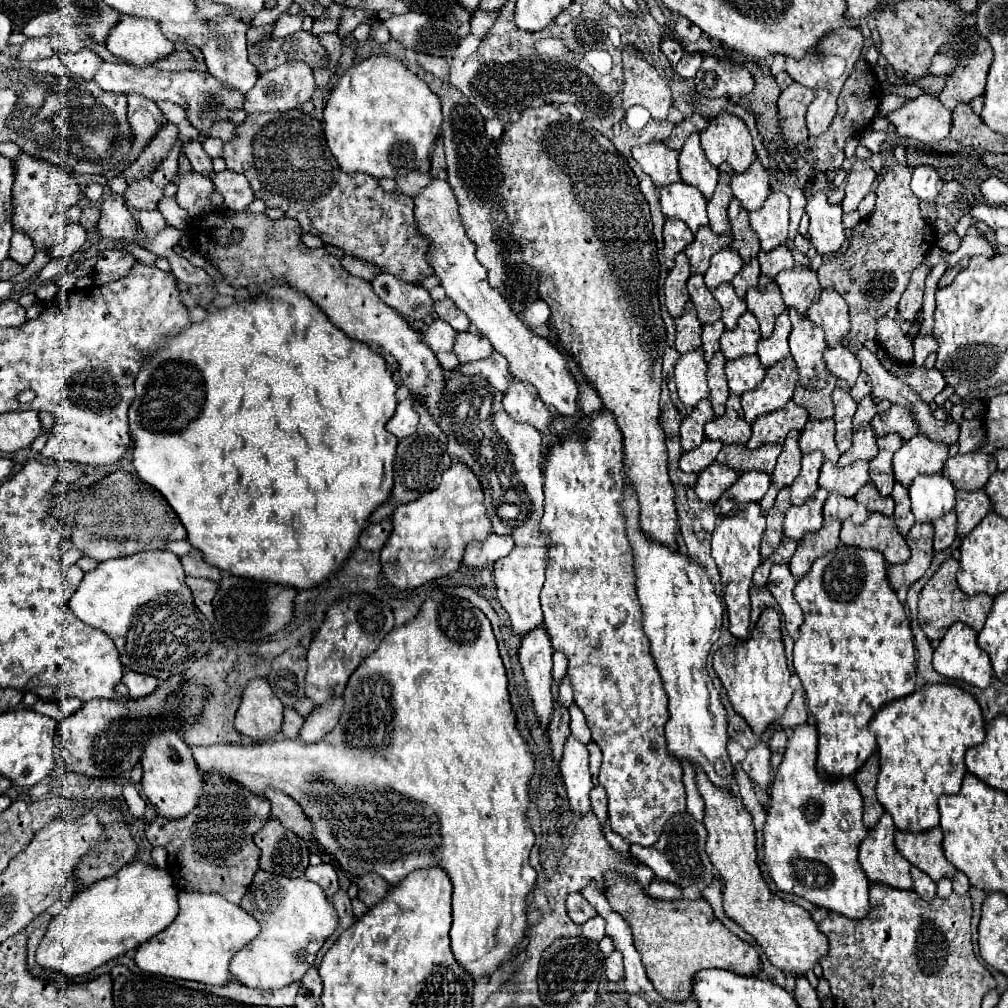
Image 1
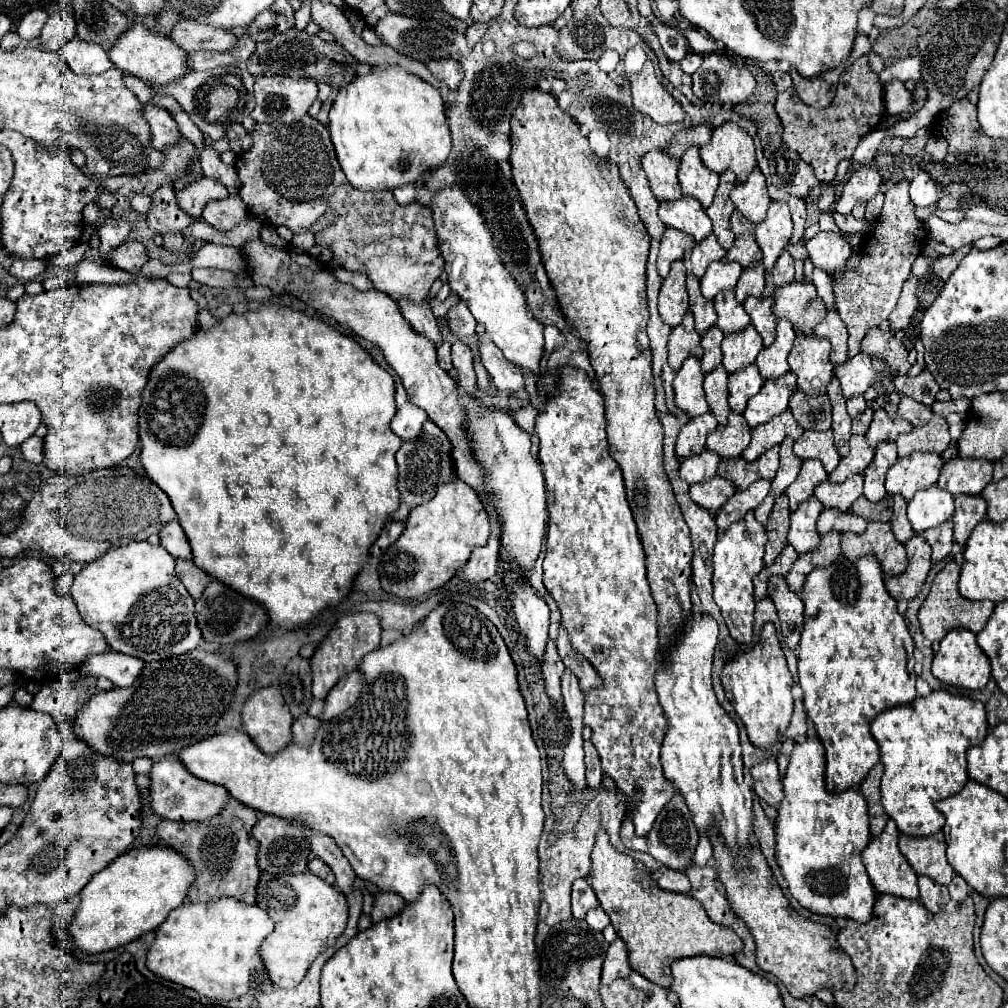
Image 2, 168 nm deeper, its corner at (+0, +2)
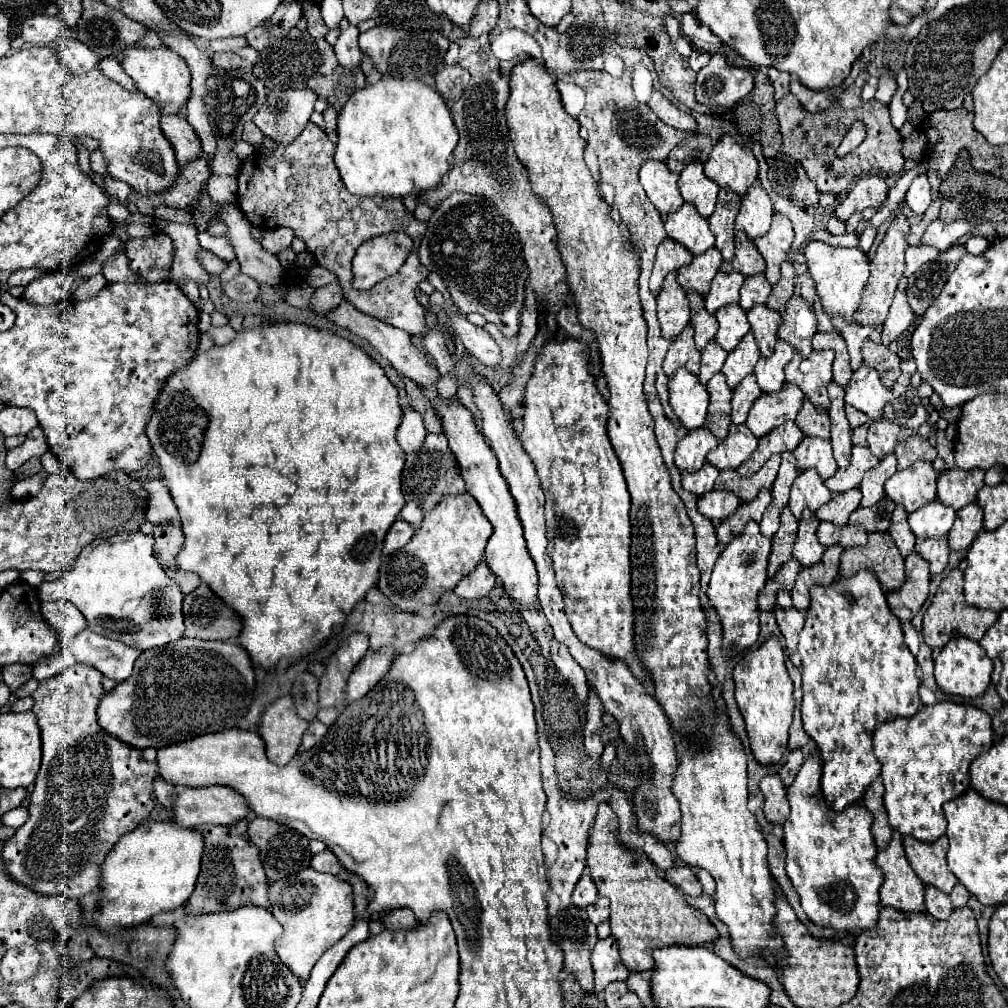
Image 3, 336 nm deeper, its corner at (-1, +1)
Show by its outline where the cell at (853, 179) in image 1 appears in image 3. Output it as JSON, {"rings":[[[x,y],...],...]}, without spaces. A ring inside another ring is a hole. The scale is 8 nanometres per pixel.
{"rings":[[[866,175],[856,181],[856,185],[848,191],[844,201],[836,207],[834,215],[846,221],[854,211],[864,211],[866,207],[880,207],[888,195],[888,185],[878,175]]]}

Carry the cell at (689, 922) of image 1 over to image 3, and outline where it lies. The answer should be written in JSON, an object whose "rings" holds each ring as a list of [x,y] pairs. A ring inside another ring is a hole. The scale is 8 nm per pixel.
{"rings":[[[600,805],[588,841],[588,869],[602,897],[610,899],[610,927],[620,945],[620,957],[632,973],[652,973],[652,951],[670,945],[702,947],[716,943],[718,931],[704,913],[690,907],[678,887],[656,873],[652,861],[640,853],[626,851],[618,837],[618,819],[608,805]]]}

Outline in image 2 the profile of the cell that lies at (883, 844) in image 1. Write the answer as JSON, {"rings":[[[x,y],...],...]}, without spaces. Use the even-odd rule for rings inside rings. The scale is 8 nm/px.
{"rings":[[[893,820],[887,822],[883,834],[873,838],[863,850],[863,864],[879,894],[893,894],[899,898],[917,900],[917,874],[911,870],[907,858],[897,848],[899,830]]]}

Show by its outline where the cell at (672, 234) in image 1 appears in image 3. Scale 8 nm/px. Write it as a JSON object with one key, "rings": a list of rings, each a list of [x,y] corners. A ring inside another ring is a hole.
{"rings":[[[664,239],[658,247],[654,271],[650,277],[650,291],[658,295],[658,291],[662,289],[664,277],[670,271],[678,271],[682,265],[688,265],[690,261],[692,261],[690,251],[684,251],[684,247],[680,247],[680,243],[672,243],[672,239]]]}

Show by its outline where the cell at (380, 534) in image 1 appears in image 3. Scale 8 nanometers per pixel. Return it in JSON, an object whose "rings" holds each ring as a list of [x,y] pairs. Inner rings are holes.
{"rings":[[[400,519],[394,521],[394,525],[392,525],[392,527],[388,529],[388,533],[386,533],[382,553],[384,553],[384,555],[390,555],[390,553],[402,549],[412,535],[414,535],[414,529],[412,529],[406,521],[400,521]]]}

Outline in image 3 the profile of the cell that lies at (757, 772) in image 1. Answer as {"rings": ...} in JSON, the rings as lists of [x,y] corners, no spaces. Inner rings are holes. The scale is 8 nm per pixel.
{"rings":[[[766,775],[760,781],[760,791],[764,795],[764,815],[770,823],[782,825],[790,813],[788,801],[786,801],[786,789],[778,775]]]}

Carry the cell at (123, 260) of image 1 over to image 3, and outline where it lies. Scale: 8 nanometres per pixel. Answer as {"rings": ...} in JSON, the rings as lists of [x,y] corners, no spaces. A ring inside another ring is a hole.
{"rings":[[[164,233],[148,239],[130,239],[126,245],[128,265],[134,273],[148,271],[150,267],[170,269],[172,265],[172,239]]]}

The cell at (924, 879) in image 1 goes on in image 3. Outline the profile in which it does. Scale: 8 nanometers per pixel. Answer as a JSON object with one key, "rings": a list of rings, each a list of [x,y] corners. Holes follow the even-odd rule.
{"rings":[[[924,887],[924,903],[926,903],[926,911],[936,917],[936,919],[948,919],[952,913],[952,903],[950,897],[946,893],[942,893],[936,887]]]}

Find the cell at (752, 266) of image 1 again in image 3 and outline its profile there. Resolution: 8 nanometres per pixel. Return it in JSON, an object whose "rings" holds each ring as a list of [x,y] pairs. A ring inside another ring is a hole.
{"rings":[[[764,273],[750,275],[744,279],[744,287],[740,289],[740,307],[744,311],[750,311],[756,303],[766,303],[768,295],[772,291],[772,285],[766,281]]]}

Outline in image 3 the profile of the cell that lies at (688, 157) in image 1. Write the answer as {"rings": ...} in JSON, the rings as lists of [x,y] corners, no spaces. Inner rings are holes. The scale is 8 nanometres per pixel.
{"rings":[[[688,163],[678,179],[680,193],[684,201],[692,203],[702,217],[710,217],[716,205],[718,185],[714,179],[708,179],[702,171],[702,163]]]}

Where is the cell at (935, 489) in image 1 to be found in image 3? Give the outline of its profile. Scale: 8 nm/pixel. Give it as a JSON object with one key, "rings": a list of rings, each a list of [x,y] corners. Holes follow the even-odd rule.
{"rings":[[[934,499],[932,503],[926,503],[924,507],[910,513],[908,523],[916,537],[938,537],[946,535],[952,529],[954,517],[956,517],[954,507],[948,507]]]}

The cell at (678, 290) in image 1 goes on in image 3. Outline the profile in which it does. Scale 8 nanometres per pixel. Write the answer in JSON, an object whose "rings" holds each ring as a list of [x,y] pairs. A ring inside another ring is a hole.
{"rings":[[[674,271],[666,275],[658,293],[658,321],[666,339],[674,339],[690,321],[690,303],[686,291],[678,285]]]}

